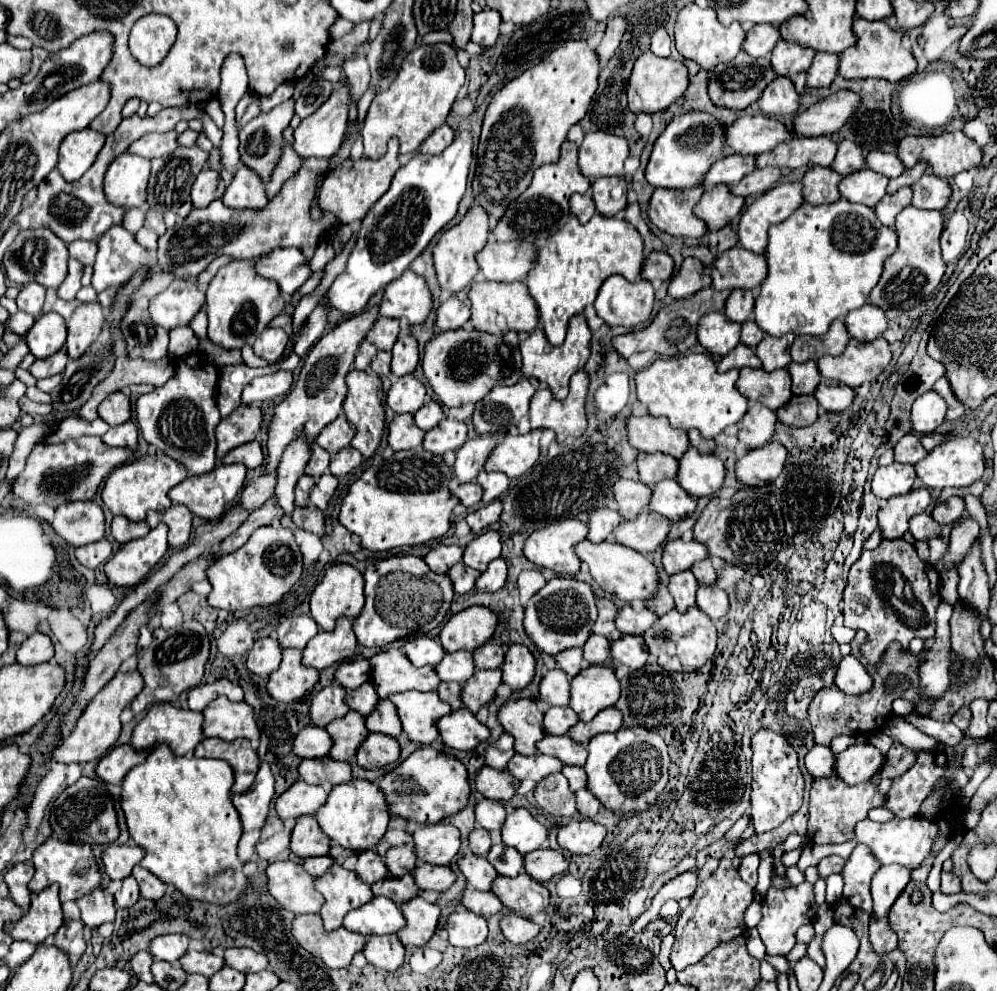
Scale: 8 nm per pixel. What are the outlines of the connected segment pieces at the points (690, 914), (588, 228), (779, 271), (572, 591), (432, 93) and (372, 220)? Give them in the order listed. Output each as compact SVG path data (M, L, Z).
M722 858L718 870L710 878L700 882L694 896L690 898L690 906L680 914L680 920L674 930L676 942L672 946L672 956L670 956L672 966L676 970L684 970L686 966L700 962L718 944L746 934L744 910L752 902L754 898L752 894L754 888L750 884L744 884L744 880L740 880L738 870L734 870L728 858Z
M594 214L588 224L580 224L576 216L572 216L572 220L568 220L568 224L550 236L548 244L538 250L538 264L526 278L528 290L540 308L540 324L548 342L552 346L564 342L568 320L596 300L596 294L608 276L620 274L628 282L636 282L640 278L640 268L644 266L644 256L640 232L636 232L624 218Z
M838 200L828 206L810 206L804 202L788 220L776 224L768 230L768 276L760 286L760 294L756 298L756 324L770 336L784 336L792 330L792 326L820 326L814 328L796 328L796 336L824 336L828 332L832 320L844 318L850 310L860 308L868 302L868 292L878 284L884 260L892 256L896 250L896 232L884 224L880 224L876 212L864 204L852 204L848 200Z
M552 578L546 586L536 592L526 604L524 630L530 640L546 654L558 656L568 648L584 646L584 640L592 634L592 624L596 622L596 596L590 584L580 582L576 578Z
M438 42L432 46L418 46L404 58L396 80L388 90L376 94L372 106L366 114L362 140L364 140L364 156L380 158L386 154L386 144L392 136L400 138L400 154L414 154L424 138L428 138L436 128L440 128L454 104L460 88L464 86L466 74L456 58L456 50Z
M460 130L460 136L438 156L416 154L408 164L400 166L390 190L374 204L362 220L358 244L350 254L344 274L330 286L322 304L342 312L358 314L366 308L368 300L392 280L400 278L412 260L422 254L428 242L442 230L456 214L458 202L466 190L468 168L472 160L472 136Z

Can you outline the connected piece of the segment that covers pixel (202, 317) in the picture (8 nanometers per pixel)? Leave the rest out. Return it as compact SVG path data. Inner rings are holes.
M200 308L200 312L192 318L190 328L196 332L196 336L204 336L204 338L206 338L206 324L208 324L208 320L206 320L206 310Z

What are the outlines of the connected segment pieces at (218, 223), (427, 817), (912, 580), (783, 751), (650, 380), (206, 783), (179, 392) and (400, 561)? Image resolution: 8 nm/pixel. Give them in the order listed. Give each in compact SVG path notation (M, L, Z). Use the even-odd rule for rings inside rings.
M332 158L302 160L300 170L288 178L282 190L262 208L262 210L234 210L226 208L222 200L214 200L206 208L194 208L184 220L178 220L172 230L168 230L158 240L158 266L164 272L172 272L176 278L186 274L198 276L216 256L230 256L232 260L254 258L270 252L272 248L300 248L306 260L312 260L320 238L334 230L340 220L336 216L322 212L320 220L312 220L310 210L316 204L318 180L328 172ZM170 250L170 254L166 254Z
M418 748L416 752L412 752L402 764L388 772L378 786L386 794L386 802L390 804L392 816L410 818L422 824L438 824L444 818L458 814L468 804L470 796L466 766L458 758L442 754L434 748ZM404 784L408 786L406 792Z
M882 540L878 548L862 552L848 572L848 584L844 590L844 624L868 634L860 648L868 664L878 666L892 642L898 642L902 650L906 650L910 640L928 640L934 636L934 614L940 604L938 590L938 572L918 558L912 544L904 540Z
M760 730L752 738L752 822L756 832L766 832L780 826L788 816L800 810L804 794L804 778L798 768L798 754L790 742L772 730Z
M688 354L674 358L658 358L650 368L640 370L636 374L636 390L638 390L638 400L648 406L652 416L666 416L672 428L682 428L682 430L698 428L704 438L714 438L726 426L742 420L744 414L748 412L748 400L738 392L736 380L738 380L738 370L728 370L726 374L720 374L716 362L710 356Z
M168 746L154 748L140 766L134 766L126 774L126 778L122 782L122 810L124 810L124 816L126 816L130 838L138 846L142 846L146 850L146 856L140 862L140 866L146 868L146 870L150 870L162 882L174 884L176 890L182 896L190 898L190 900L200 900L200 902L210 902L210 904L232 904L232 900L240 902L242 896L244 896L244 892L248 890L248 886L252 886L252 880L248 876L244 876L244 872L242 872L244 862L238 858L238 842L240 842L240 836L242 836L242 824L240 824L240 814L234 810L234 804L232 804L232 782L234 782L234 772L232 772L232 766L228 762L224 762L224 760L208 760L208 758L196 758L196 756L178 758L178 756L174 756L168 750Z
M202 354L184 356L176 364L176 376L164 386L142 394L136 402L136 416L142 436L166 456L182 464L188 474L208 474L216 468L216 436L214 428L220 422L214 392L218 384L218 368L212 366Z
M416 554L392 556L370 564L364 572L364 580L366 606L364 612L354 620L352 628L358 642L366 648L382 648L406 636L430 634L444 622L454 596L454 588L452 582L448 582L448 576L432 572L428 564L424 564L422 556Z

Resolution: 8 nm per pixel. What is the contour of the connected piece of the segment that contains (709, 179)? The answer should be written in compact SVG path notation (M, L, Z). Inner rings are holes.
M724 156L718 160L710 172L706 174L704 184L736 184L740 182L748 172L756 170L756 158L754 156Z

